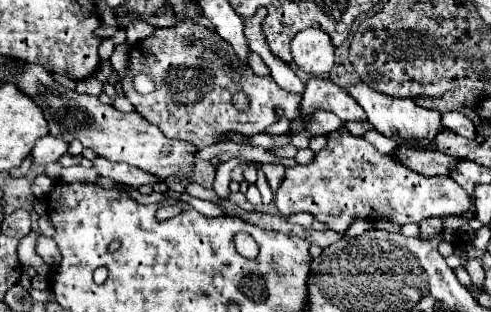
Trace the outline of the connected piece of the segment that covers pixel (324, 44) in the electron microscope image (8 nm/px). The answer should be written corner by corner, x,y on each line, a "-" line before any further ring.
306,28
294,36
290,48
292,60
312,76
326,76
334,66
334,44
326,32

